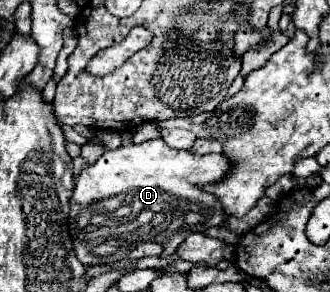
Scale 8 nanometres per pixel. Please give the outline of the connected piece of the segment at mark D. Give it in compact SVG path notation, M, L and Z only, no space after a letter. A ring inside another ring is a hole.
M161 138L141 144L121 144L115 150L105 150L95 164L81 170L71 196L69 230L77 258L85 266L113 264L125 260L133 248L145 242L159 242L163 246L163 256L171 256L187 234L205 232L207 228L219 226L225 220L225 214L215 196L203 192L201 186L219 182L227 170L229 164L223 154L195 156L189 150L169 148ZM111 204L115 204L115 210L121 210L121 216L113 214Z

